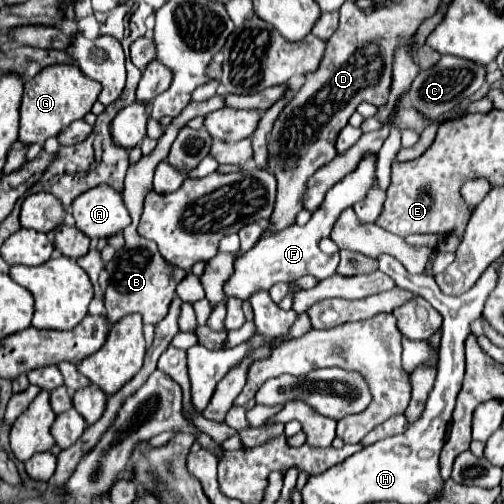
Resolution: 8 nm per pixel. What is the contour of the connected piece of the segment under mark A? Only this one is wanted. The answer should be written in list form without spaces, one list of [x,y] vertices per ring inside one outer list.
[[[108,184],[90,188],[72,202],[76,228],[88,238],[110,238],[130,224],[130,214],[122,196]]]

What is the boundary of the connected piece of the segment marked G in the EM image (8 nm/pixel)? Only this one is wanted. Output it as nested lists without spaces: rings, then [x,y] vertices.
[[[54,64],[46,66],[36,78],[24,84],[24,96],[20,104],[20,142],[22,144],[44,144],[46,138],[56,136],[70,122],[90,112],[92,104],[100,94],[100,84],[80,72],[76,64]]]

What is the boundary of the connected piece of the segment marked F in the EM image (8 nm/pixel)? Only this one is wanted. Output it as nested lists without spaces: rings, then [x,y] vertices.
[[[368,152],[366,156],[362,156],[358,166],[326,192],[326,198],[322,200],[318,210],[312,212],[312,218],[310,218],[310,222],[306,226],[294,224],[290,228],[284,228],[282,232],[268,234],[254,248],[250,248],[246,254],[238,256],[236,262],[234,262],[234,274],[230,276],[230,280],[224,286],[226,298],[228,296],[238,296],[242,300],[248,300],[254,292],[258,292],[262,288],[270,288],[276,282],[292,282],[292,280],[296,280],[296,278],[300,278],[304,274],[312,274],[318,280],[336,274],[338,254],[326,256],[318,248],[320,240],[330,236],[338,216],[346,208],[350,208],[356,202],[366,198],[366,194],[370,192],[370,188],[374,186],[374,180],[376,180],[376,160],[378,160],[378,156],[374,152]]]

